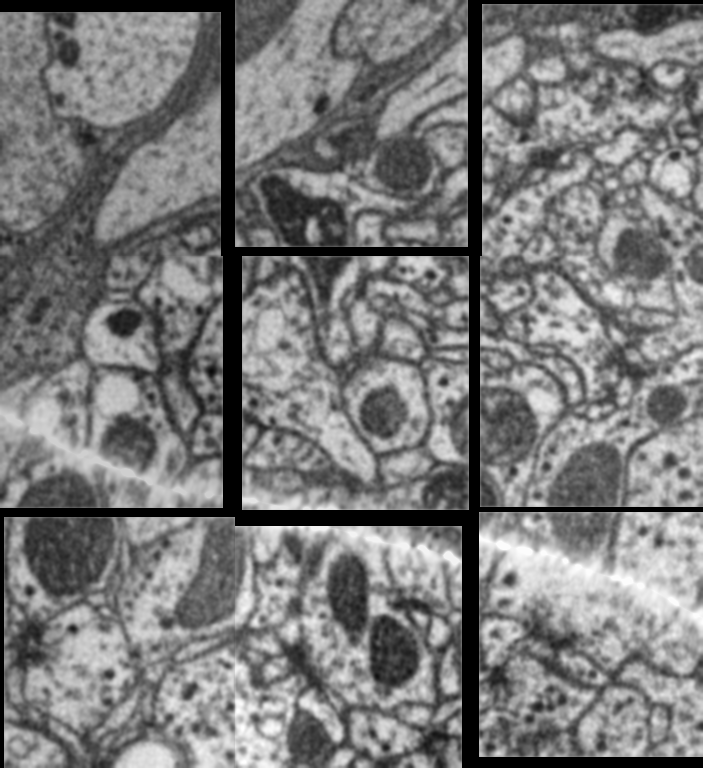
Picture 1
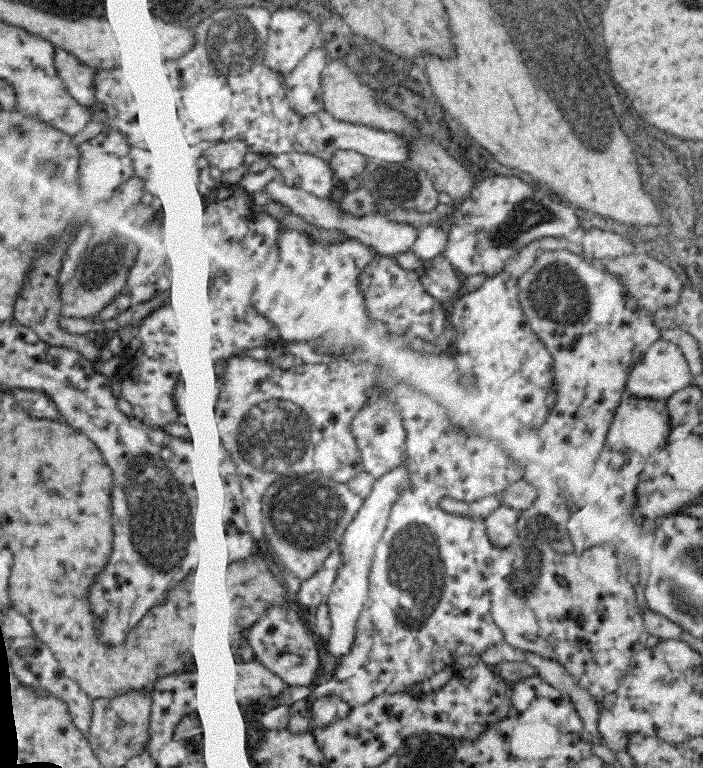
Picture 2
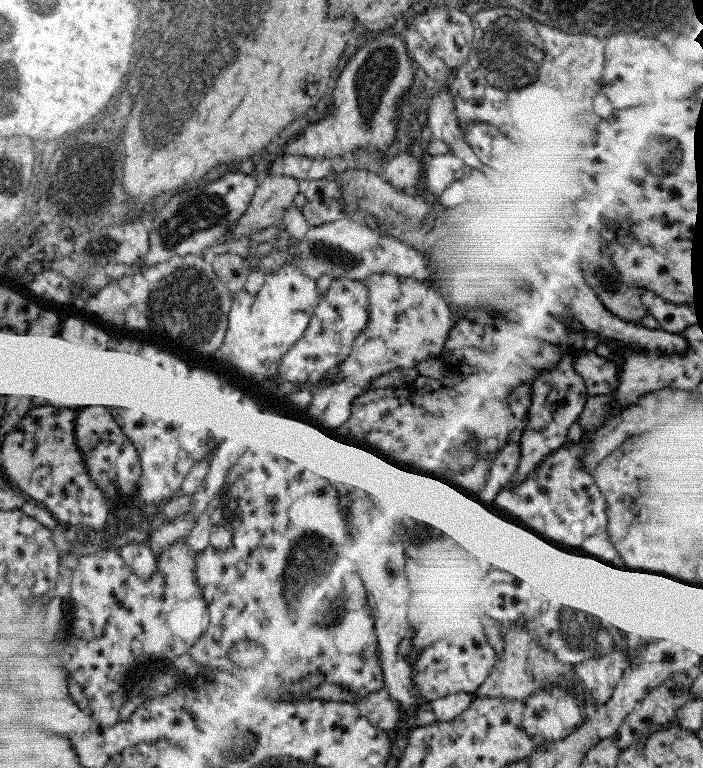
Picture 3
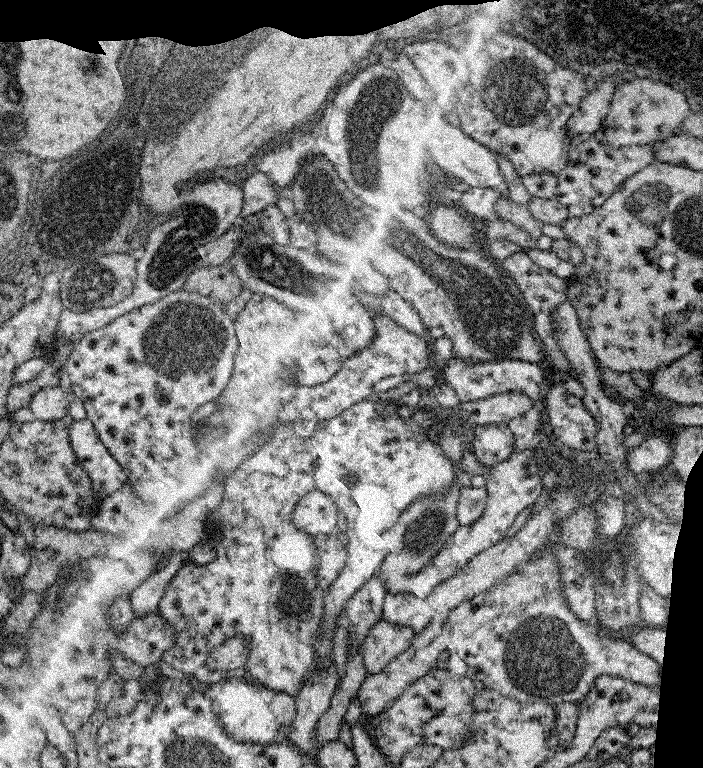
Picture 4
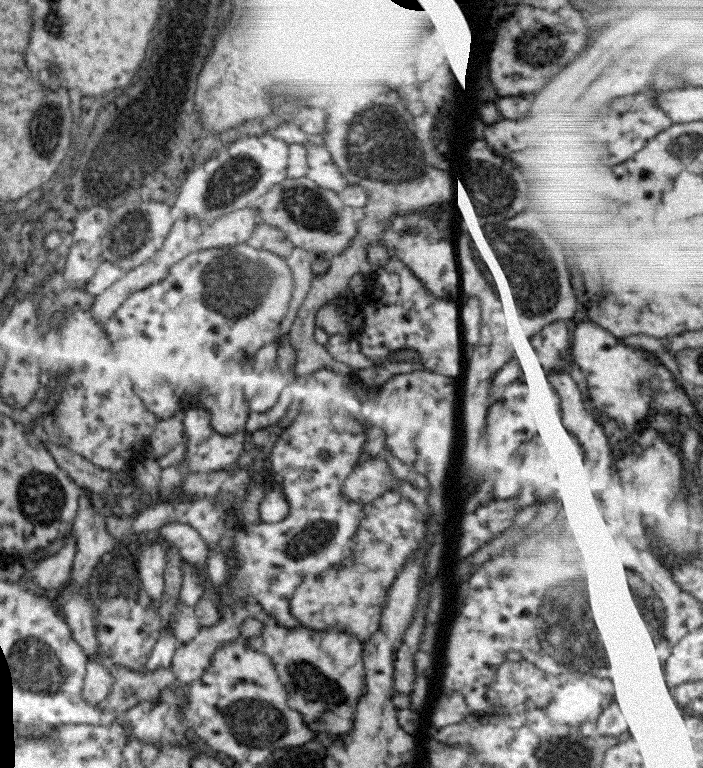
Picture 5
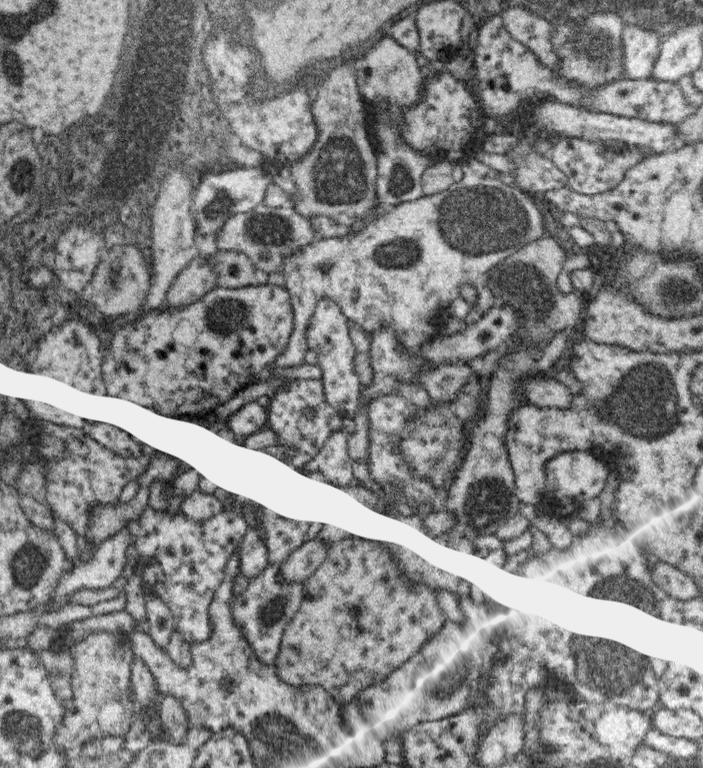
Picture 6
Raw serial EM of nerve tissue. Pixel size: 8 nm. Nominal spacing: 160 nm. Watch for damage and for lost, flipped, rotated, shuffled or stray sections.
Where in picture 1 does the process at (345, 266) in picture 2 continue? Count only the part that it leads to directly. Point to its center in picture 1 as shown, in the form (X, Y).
(488, 253)

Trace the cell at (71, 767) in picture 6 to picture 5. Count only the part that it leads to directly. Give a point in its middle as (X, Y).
(130, 688)

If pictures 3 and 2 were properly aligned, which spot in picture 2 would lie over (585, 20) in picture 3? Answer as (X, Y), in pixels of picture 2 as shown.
(162, 11)

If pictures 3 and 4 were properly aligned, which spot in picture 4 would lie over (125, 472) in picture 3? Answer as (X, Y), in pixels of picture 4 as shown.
(108, 501)

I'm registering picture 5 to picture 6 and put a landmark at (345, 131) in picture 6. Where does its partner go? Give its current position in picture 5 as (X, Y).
(384, 102)

